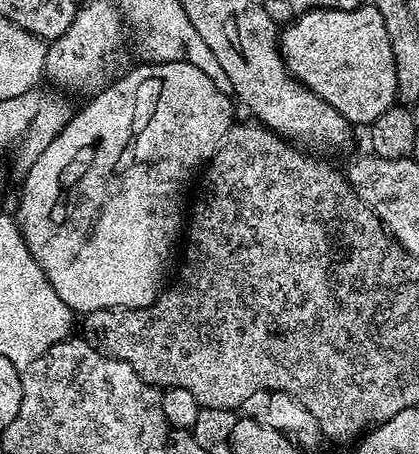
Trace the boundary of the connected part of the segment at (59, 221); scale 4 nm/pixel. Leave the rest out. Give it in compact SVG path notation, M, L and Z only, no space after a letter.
M142 62L139 65L139 68L124 73L115 84L107 83L79 112L77 109L64 126L62 133L52 142L52 146L48 146L48 150L44 150L44 154L36 158L32 170L28 170L28 174L21 181L22 197L18 200L18 213L16 213L18 229L22 231L22 237L32 258L36 258L48 282L52 282L52 290L60 294L60 302L68 305L71 313L74 314L78 312L85 314L105 308L143 308L152 303L157 296L162 295L164 285L167 283L166 267L170 264L170 255L173 254L177 244L179 247L180 237L184 232L184 217L188 212L186 191L189 190L194 175L196 180L199 173L214 157L216 150L225 140L230 125L236 120L235 101L227 93L216 90L212 78L196 70L196 66L188 66L188 62L160 62L159 64Z

